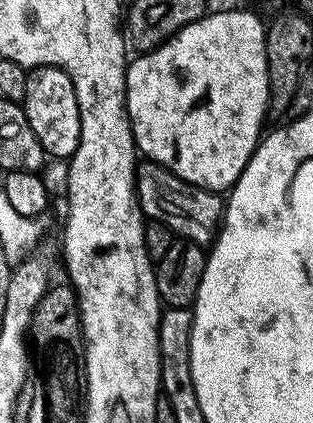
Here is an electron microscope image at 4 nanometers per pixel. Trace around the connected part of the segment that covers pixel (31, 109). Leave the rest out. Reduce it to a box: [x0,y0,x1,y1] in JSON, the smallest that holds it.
[21,65,81,159]

